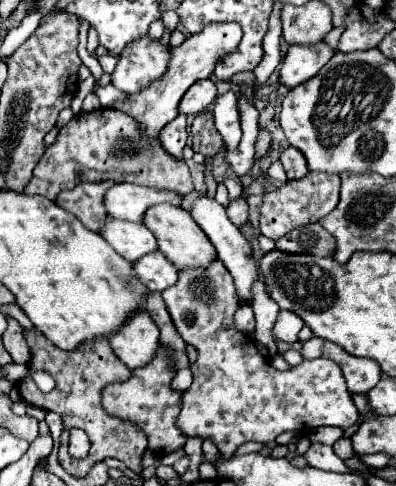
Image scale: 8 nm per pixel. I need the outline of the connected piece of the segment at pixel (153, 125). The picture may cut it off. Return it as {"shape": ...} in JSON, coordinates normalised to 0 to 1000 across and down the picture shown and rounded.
{"shape":[[[528,47],[508,68],[482,72],[477,80],[467,80],[467,88],[457,97],[432,101],[432,121],[422,134],[422,150],[412,150],[402,163],[391,163],[391,171],[381,171],[376,179],[366,179],[361,187],[341,191],[341,195],[321,195],[311,208],[285,212],[280,224],[311,228],[321,237],[331,237],[351,257],[356,270],[376,282],[376,286],[396,286],[402,270],[447,237],[447,220],[457,200],[467,195],[467,187],[503,163],[523,163],[548,126],[568,113],[598,101],[604,84],[609,84],[609,56],[604,47]]]}

